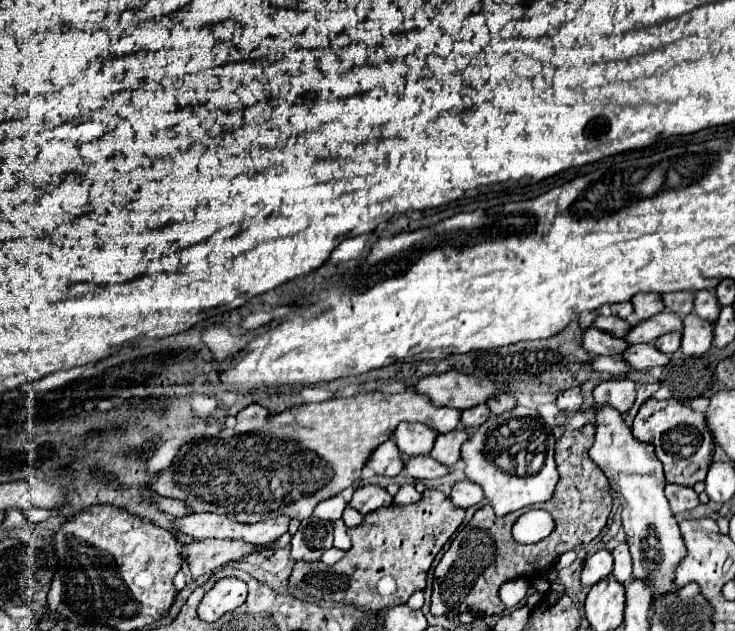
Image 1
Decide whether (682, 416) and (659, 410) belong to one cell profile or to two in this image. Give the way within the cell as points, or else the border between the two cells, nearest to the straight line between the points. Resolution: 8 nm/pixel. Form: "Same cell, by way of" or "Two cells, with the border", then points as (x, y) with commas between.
Same cell, by way of (669, 419)

